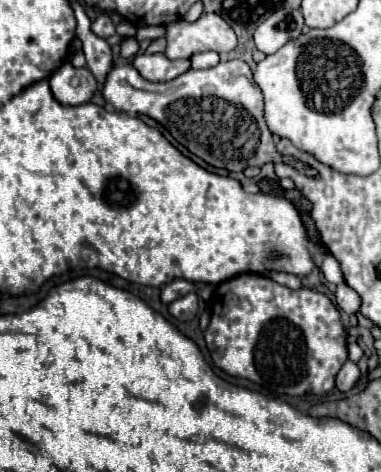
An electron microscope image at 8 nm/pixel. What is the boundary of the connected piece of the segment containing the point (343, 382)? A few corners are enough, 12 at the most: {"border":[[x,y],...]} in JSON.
{"border":[[347,361],[337,375],[337,389],[349,391],[357,383],[357,363]]}

